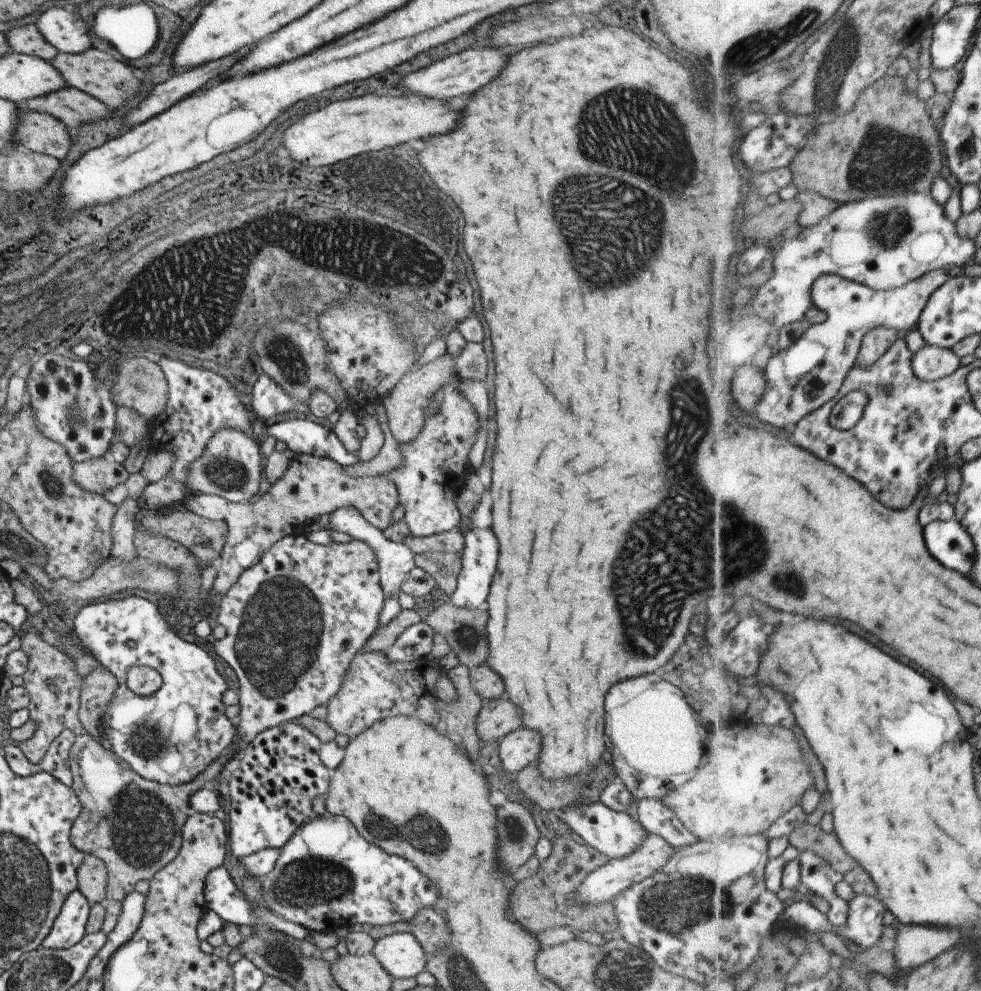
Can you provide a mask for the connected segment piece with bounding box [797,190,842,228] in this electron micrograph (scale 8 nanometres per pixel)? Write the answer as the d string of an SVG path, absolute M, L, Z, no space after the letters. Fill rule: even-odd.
M813 190L810 192L799 192L797 197L803 205L798 221L804 228L813 227L842 207L838 201Z

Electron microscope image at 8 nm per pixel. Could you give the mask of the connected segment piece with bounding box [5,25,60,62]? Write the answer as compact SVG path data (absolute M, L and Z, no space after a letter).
M36 25L14 28L7 32L5 37L12 51L34 55L48 62L60 53L42 36Z

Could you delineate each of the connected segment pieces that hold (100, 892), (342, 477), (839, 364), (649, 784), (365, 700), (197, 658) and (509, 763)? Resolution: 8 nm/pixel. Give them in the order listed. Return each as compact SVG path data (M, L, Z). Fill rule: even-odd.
M86 853L77 872L77 890L91 904L103 903L107 894L108 872L103 860Z
M307 454L293 456L286 472L254 504L233 503L218 495L196 493L188 495L185 507L194 514L212 520L224 520L228 534L218 558L217 576L211 596L223 596L234 586L247 568L258 564L264 553L281 538L294 534L294 528L306 520L317 520L320 515L331 514L338 507L354 505L361 515L381 531L394 522L392 510L398 506L395 484L387 476L346 476L342 466L328 457Z
M946 267L929 272L905 287L877 291L840 275L821 276L814 285L813 297L818 308L828 313L828 320L812 325L793 347L779 350L770 358L764 369L768 386L757 406L760 418L780 429L788 424L797 425L805 416L840 396L849 372L858 366L866 335L882 325L912 330L919 324L932 295L951 278L950 268Z
M652 673L650 676L638 676L624 682L614 684L610 692L606 694L606 734L612 742L612 758L616 775L626 789L640 800L644 797L649 799L661 799L666 793L682 786L690 780L695 770L704 761L705 752L708 750L708 724L702 722L702 728L696 718L697 708L690 708L686 702L685 694L680 688L672 686L663 679L662 673Z
M384 650L360 652L350 664L338 694L326 705L325 721L338 735L349 736L350 741L388 716L408 715L435 727L442 721L436 708L436 683L442 669L438 661L429 657L392 662Z
M146 595L128 596L90 604L78 612L74 625L76 638L88 646L91 656L108 669L118 682L114 698L102 716L102 739L138 776L157 784L186 784L204 772L230 746L237 731L234 722L226 716L227 706L222 702L222 696L228 690L225 679L203 648L182 640L180 634L170 628L153 599ZM128 640L136 642L136 646L130 648L126 644ZM132 666L154 668L162 676L160 690L150 696L134 694L126 682L126 674Z
M530 728L510 732L500 744L500 761L505 772L516 775L529 766L540 754L540 734Z

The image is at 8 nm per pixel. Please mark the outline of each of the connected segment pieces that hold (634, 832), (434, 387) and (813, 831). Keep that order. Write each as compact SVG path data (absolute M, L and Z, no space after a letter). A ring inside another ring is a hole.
M596 798L592 804L576 804L576 806L568 806L566 810L557 812L560 820L570 827L581 838L584 838L593 848L602 852L609 859L620 859L634 852L644 841L644 837L648 834L646 830L639 824L639 820L634 820L629 813L614 812L610 808L606 808Z
M446 352L445 355L437 358L433 362L406 373L391 388L386 398L382 400L385 404L386 420L388 428L393 433L398 443L410 442L419 432L425 419L425 410L431 400L431 396L435 396L435 392L446 382L452 378L457 378L455 372L456 356Z
M808 822L802 828L794 830L792 834L788 834L788 842L800 852L815 852L842 875L853 871L860 864L846 850L836 832L828 833L818 824Z

